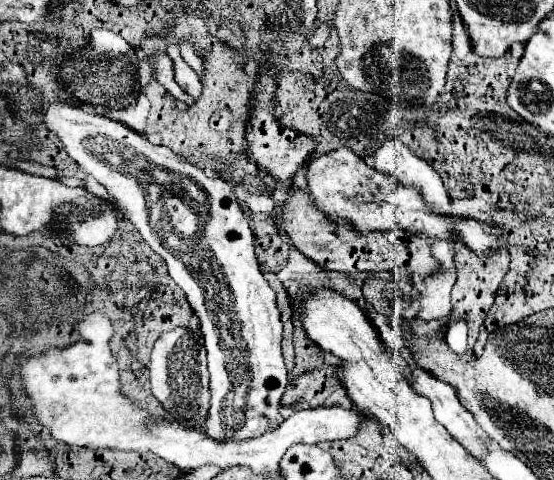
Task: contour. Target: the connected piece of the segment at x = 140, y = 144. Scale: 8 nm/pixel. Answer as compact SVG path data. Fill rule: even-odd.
M51 103L43 109L41 121L63 143L69 157L81 169L91 173L119 203L121 211L125 211L129 221L137 227L145 243L165 261L171 279L183 289L191 309L201 319L211 373L211 411L205 435L215 441L243 441L277 429L283 421L281 397L289 383L281 355L283 325L275 303L275 291L257 265L253 233L235 199L233 187L221 177L205 173L171 149L149 143L147 137L105 115L89 113L67 103Z

